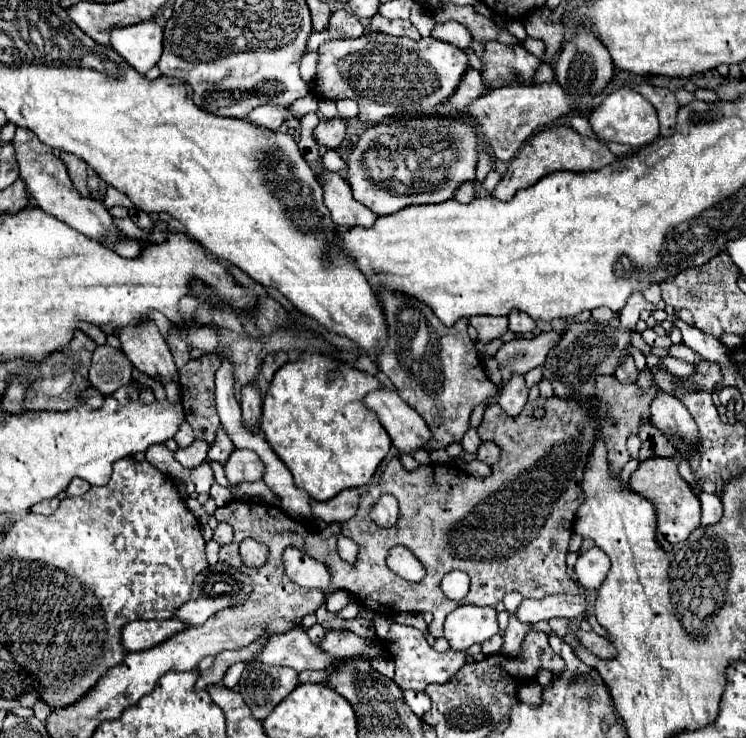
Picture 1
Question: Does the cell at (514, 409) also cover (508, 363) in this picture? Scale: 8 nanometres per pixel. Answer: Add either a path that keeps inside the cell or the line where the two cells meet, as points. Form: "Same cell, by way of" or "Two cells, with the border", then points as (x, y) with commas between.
Two cells, with the border (497, 403), (502, 387), (505, 386), (505, 384), (508, 381), (510, 381), (510, 379), (515, 374), (524, 375)

